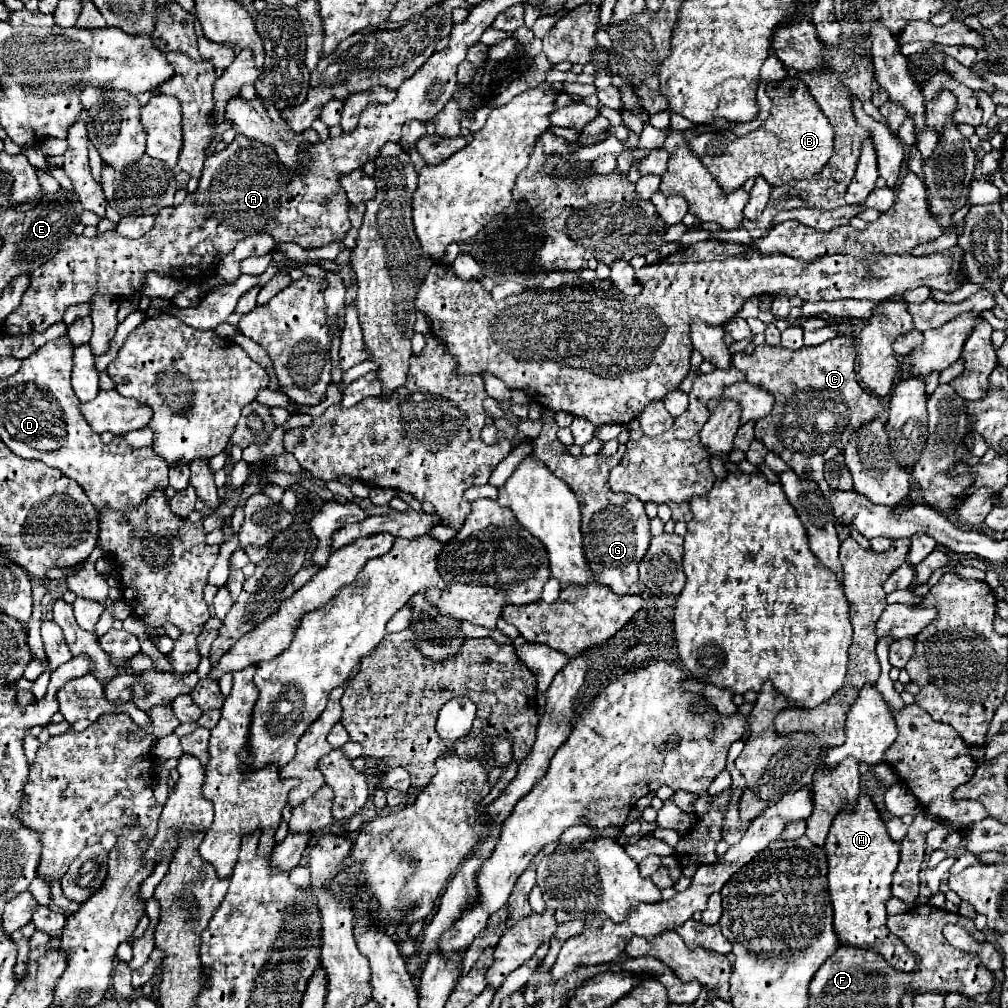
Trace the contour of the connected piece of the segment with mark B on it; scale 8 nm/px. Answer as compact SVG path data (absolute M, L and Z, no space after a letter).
M785 78L777 84L769 84L769 98L773 100L769 118L747 136L727 140L707 132L689 142L689 150L705 164L725 196L739 190L745 180L755 176L763 176L771 186L781 186L789 180L807 180L821 172L833 154L833 128L799 78Z

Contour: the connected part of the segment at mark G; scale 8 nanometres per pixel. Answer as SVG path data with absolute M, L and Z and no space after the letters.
M543 410L545 424L541 434L531 440L533 452L531 458L541 460L557 478L565 480L571 490L575 492L579 504L581 504L581 514L583 514L583 540L585 540L585 552L589 558L589 564L593 566L593 572L597 574L597 582L607 584L615 594L627 594L633 582L639 580L637 564L641 562L645 550L649 548L649 518L645 514L645 506L641 500L637 500L633 494L627 492L613 492L607 486L607 478L613 466L619 464L623 458L625 444L619 446L615 456L571 456L567 452L567 446L557 438L557 422L555 414L549 410Z

